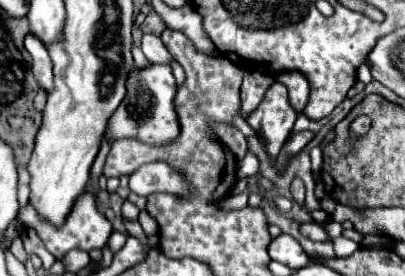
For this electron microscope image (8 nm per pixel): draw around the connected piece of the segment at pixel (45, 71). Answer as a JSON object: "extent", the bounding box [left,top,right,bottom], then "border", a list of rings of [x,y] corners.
{"extent":[24,35,52,91],"border":[[[28,35],[24,43],[26,43],[28,53],[30,53],[32,59],[34,59],[32,73],[34,73],[36,81],[38,81],[46,91],[50,91],[50,89],[52,89],[52,61],[50,61],[50,57],[48,57],[46,47],[44,47],[42,41],[38,41],[34,35]]]}

